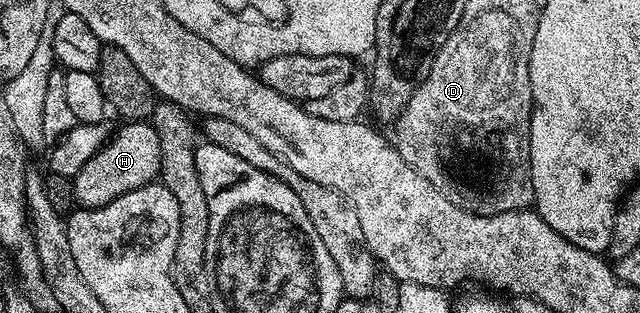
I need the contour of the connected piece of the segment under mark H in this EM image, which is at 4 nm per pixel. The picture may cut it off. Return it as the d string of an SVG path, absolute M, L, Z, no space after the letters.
M134 120L124 122L119 125L121 128L111 133L107 142L78 170L76 176L71 177L72 181L72 199L81 208L101 208L114 198L122 198L122 194L130 194L130 190L138 190L142 186L153 183L160 175L160 163L162 162L162 146L158 142L156 128L148 120Z

